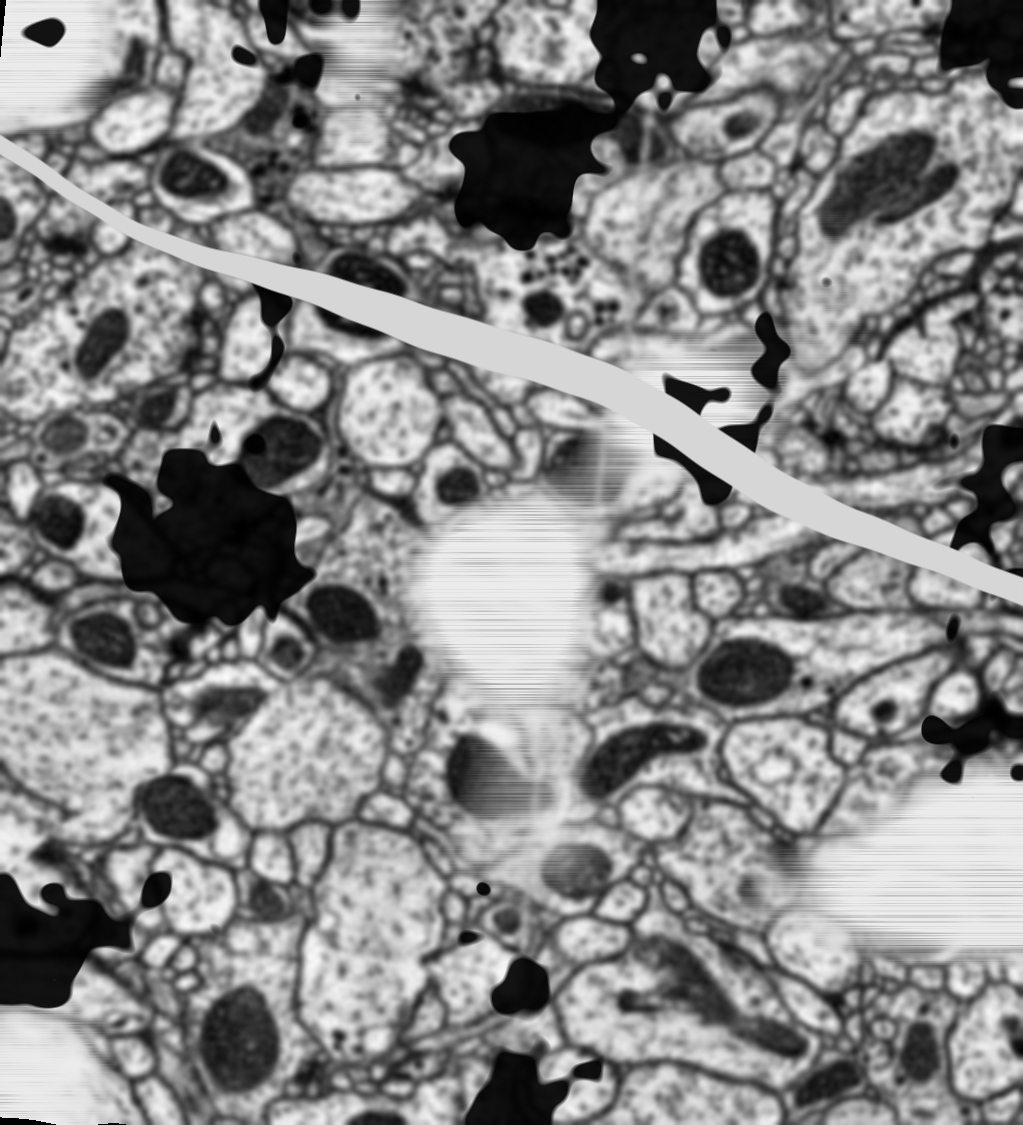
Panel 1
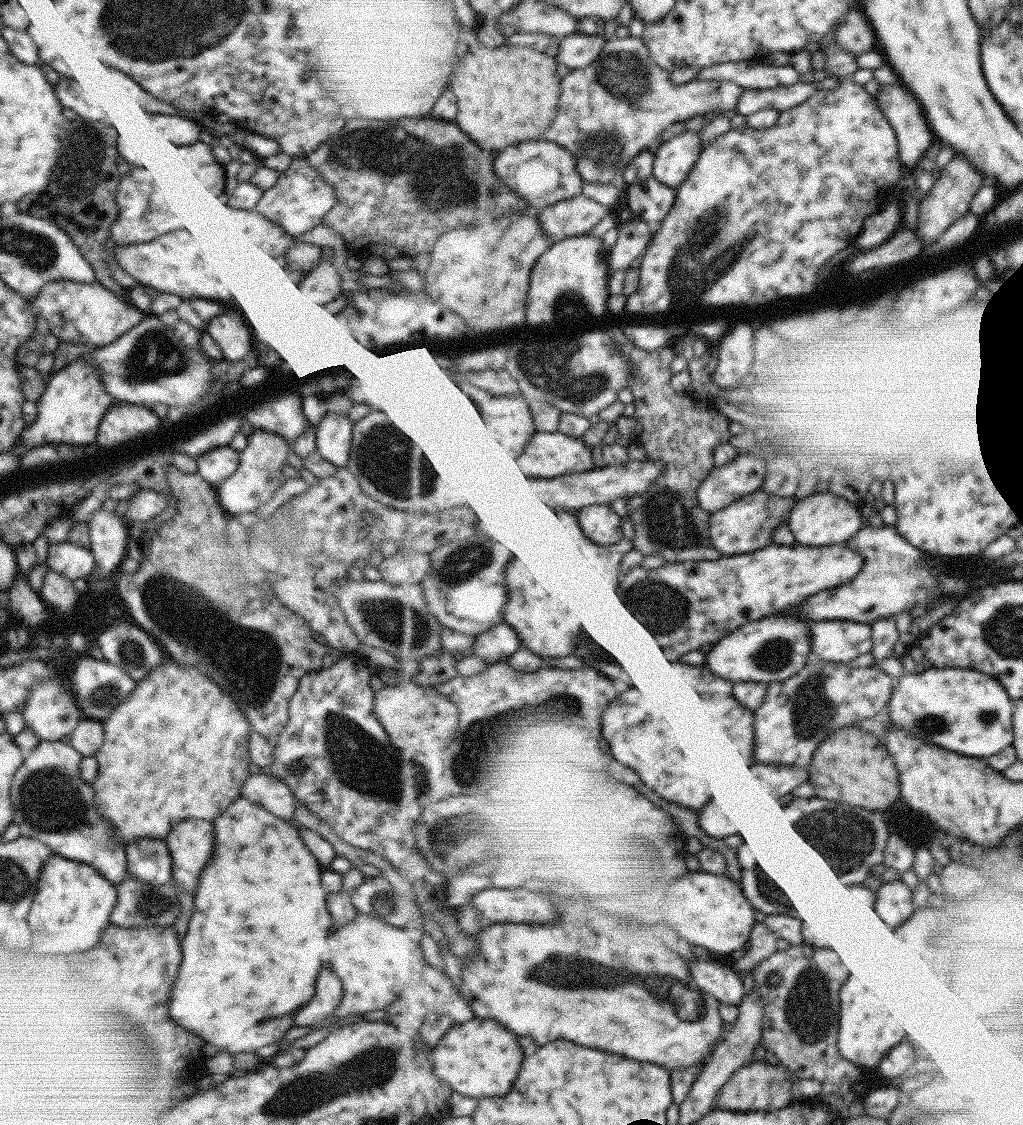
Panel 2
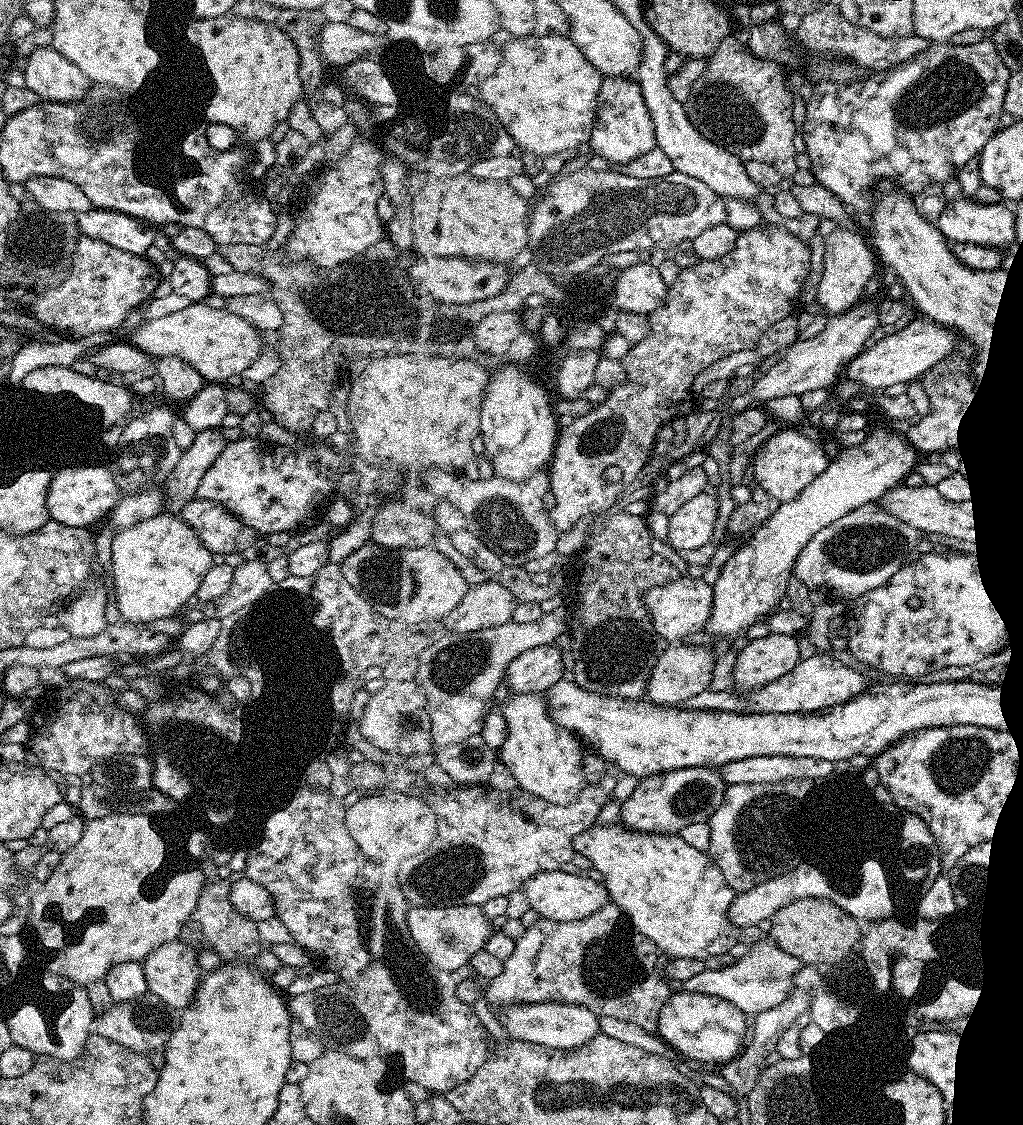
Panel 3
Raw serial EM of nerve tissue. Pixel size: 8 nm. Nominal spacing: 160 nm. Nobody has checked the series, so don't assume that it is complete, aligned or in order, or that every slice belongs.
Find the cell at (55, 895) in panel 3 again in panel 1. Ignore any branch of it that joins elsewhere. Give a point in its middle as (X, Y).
(310, 751)

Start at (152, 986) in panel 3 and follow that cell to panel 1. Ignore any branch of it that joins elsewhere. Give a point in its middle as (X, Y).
(308, 843)

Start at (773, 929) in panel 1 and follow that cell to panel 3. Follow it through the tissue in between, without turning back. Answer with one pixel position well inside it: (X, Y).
(705, 1028)

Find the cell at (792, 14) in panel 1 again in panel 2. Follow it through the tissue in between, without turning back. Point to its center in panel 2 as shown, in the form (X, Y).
(578, 52)

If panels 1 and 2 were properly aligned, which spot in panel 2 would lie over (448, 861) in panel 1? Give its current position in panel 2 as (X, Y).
(326, 837)

